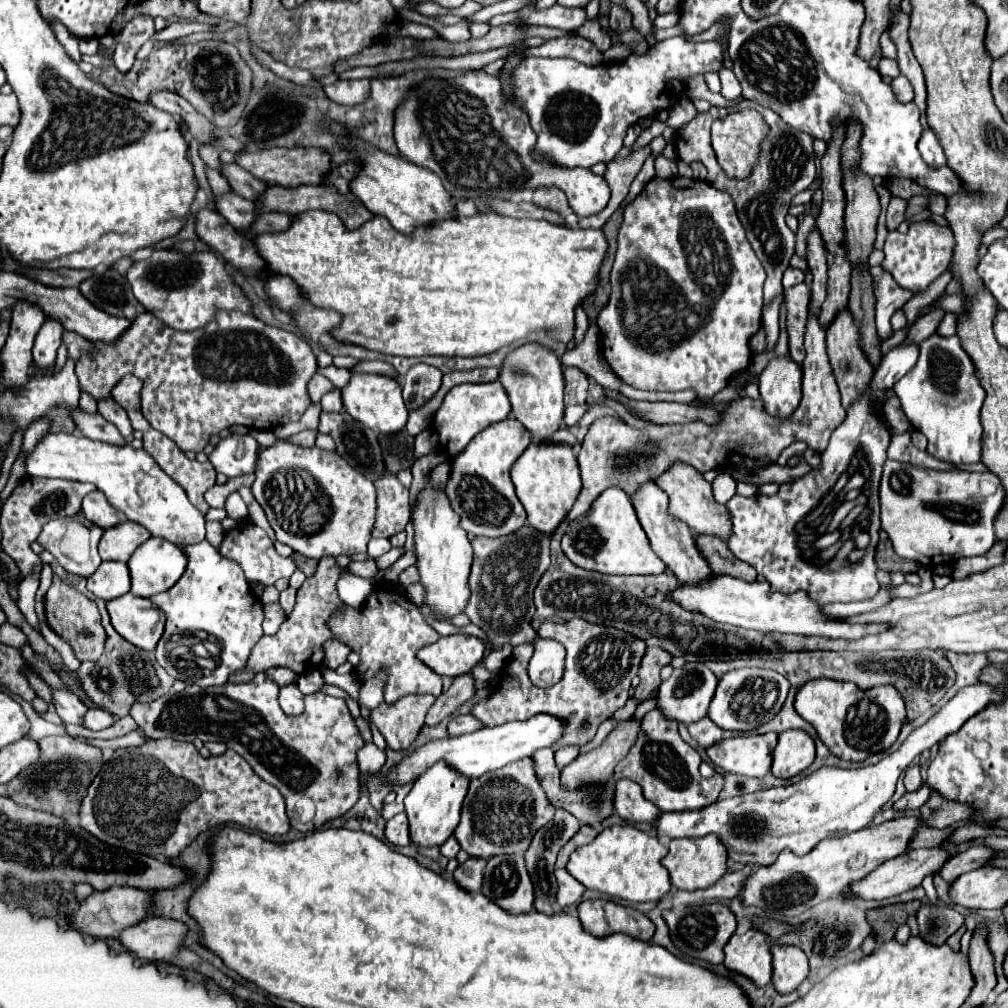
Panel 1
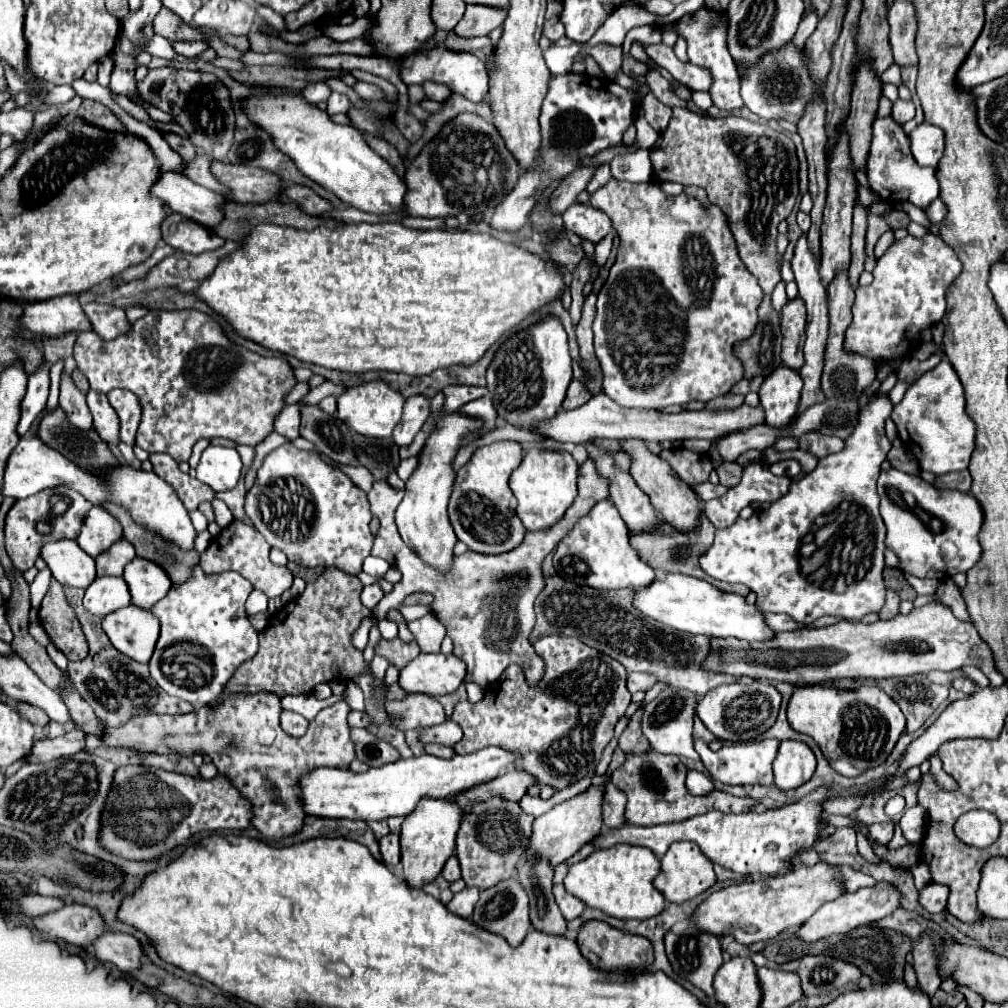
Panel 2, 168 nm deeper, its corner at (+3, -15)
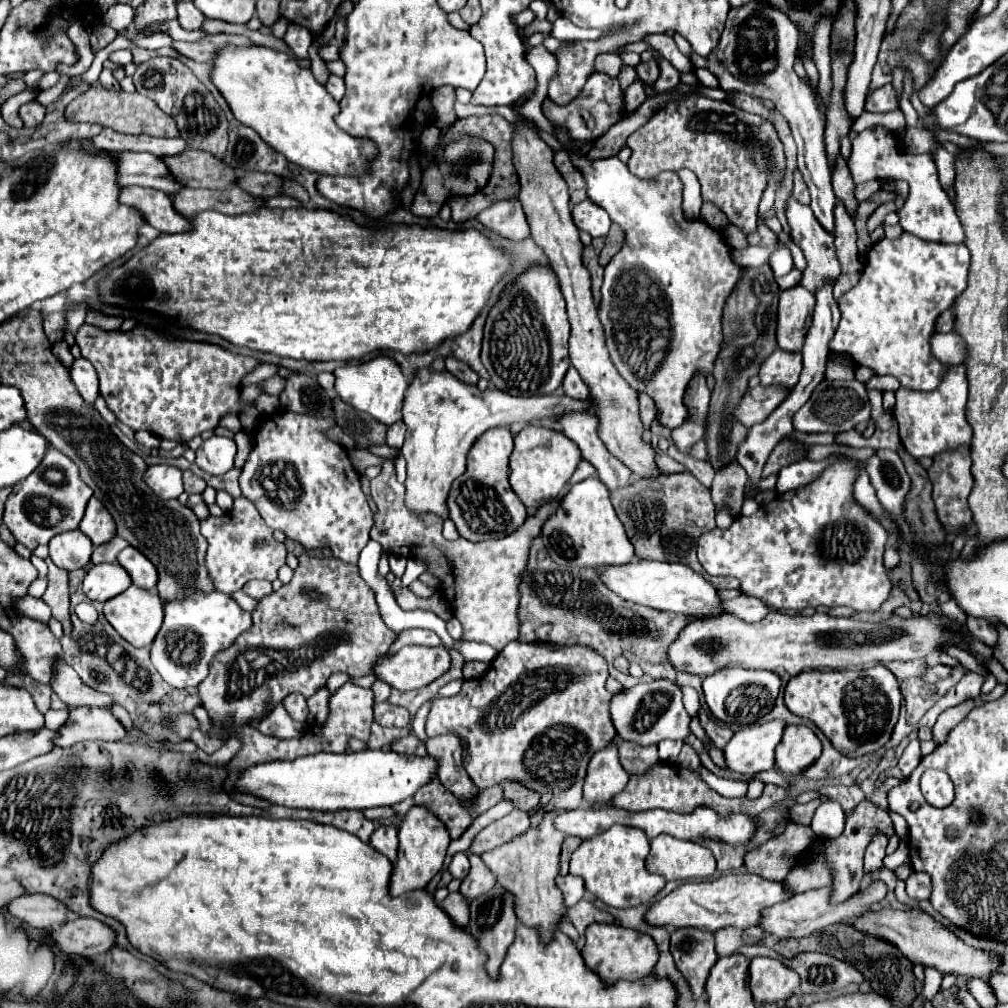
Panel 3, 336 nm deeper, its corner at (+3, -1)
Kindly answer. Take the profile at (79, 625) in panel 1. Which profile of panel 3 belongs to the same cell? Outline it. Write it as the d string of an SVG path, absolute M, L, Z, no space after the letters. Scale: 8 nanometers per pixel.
M49 557L45 559L49 565L49 587L43 595L43 601L51 607L53 617L57 621L61 621L63 631L69 633L71 631L71 619L69 619L69 587L67 587L67 571L59 569Z

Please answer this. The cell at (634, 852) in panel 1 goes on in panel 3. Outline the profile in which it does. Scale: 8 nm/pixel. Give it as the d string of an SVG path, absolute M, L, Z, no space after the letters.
M613 825L609 831L585 839L571 855L569 873L585 881L585 889L609 907L635 907L649 903L665 885L665 879L651 875L645 869L645 857L649 853L649 839L641 829Z

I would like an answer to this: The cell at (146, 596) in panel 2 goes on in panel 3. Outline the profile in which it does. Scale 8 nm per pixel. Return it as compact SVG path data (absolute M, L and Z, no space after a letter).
M135 547L123 549L119 553L119 557L117 557L117 563L129 573L133 585L143 587L143 589L153 589L155 587L155 583L157 583L157 569Z

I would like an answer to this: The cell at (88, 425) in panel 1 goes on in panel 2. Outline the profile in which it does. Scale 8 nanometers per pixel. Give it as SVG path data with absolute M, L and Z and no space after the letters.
M61 375L61 393L59 393L59 407L65 411L69 423L83 431L93 431L93 419L89 407L85 403L85 395L79 393L73 379Z

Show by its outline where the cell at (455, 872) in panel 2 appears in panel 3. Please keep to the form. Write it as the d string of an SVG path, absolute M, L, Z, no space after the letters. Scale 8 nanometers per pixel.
M457 853L455 857L453 857L453 861L451 861L451 865L449 865L449 871L451 871L451 875L455 877L455 879L459 879L459 881L463 881L463 877L467 877L467 873L469 873L469 859L467 859L467 853Z

